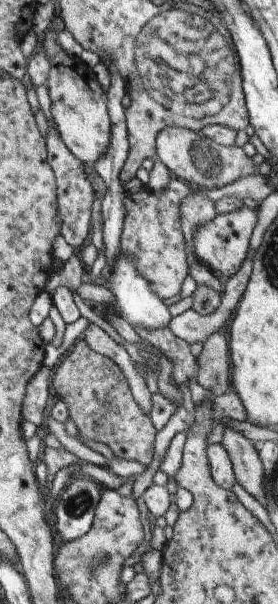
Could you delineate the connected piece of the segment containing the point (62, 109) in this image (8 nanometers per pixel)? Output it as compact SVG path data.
M46 30L42 51L50 62L48 93L51 100L51 113L64 145L82 163L93 165L106 153L110 145L111 123L108 115L108 97L92 68L80 56L68 55L61 51L56 37L58 33Z

